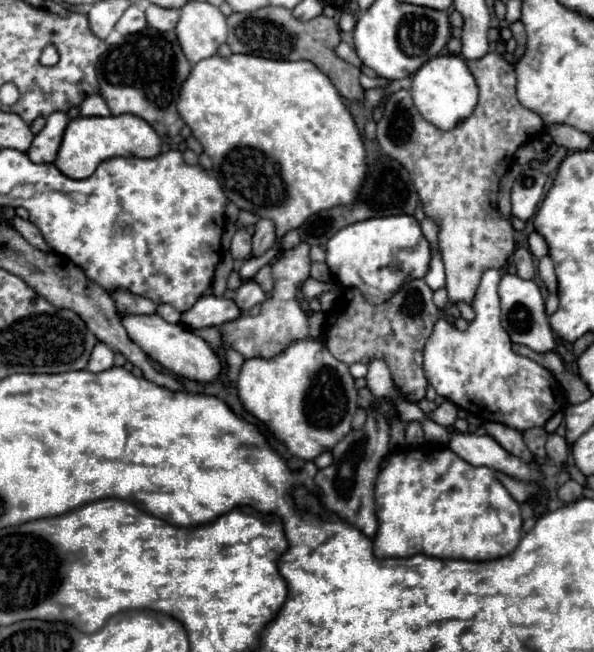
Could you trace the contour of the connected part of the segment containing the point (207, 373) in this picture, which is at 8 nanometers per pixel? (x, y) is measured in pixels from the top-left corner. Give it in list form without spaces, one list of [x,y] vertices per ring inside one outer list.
[[[118,312],[122,326],[126,328],[130,340],[140,346],[152,360],[162,364],[166,370],[174,372],[180,378],[196,380],[196,382],[212,382],[220,374],[220,360],[212,352],[212,348],[196,336],[192,330],[188,330],[182,324],[170,324],[160,314],[122,314]]]

